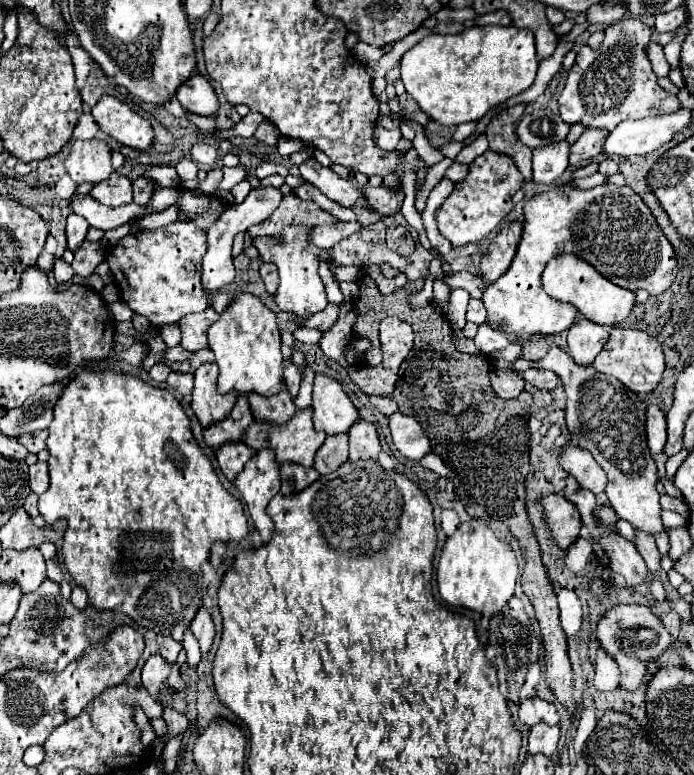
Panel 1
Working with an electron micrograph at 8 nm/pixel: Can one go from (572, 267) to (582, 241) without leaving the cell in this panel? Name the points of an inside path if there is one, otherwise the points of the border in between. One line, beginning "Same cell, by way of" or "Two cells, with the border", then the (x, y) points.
Two cells, with the border (545, 271), (547, 264), (553, 258), (561, 254), (572, 254), (591, 264), (599, 274)

